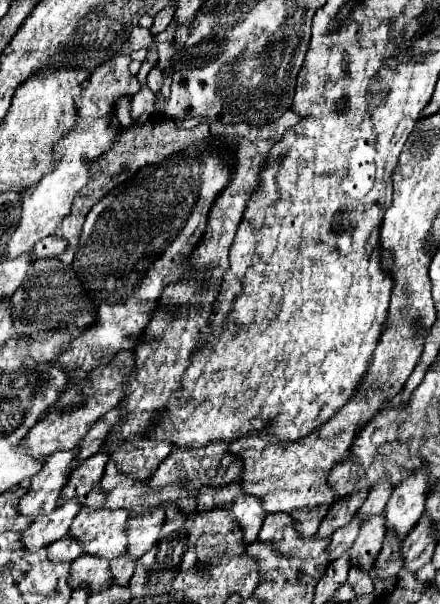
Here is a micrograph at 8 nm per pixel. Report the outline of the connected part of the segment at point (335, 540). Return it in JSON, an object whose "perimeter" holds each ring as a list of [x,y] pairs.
{"perimeter":[[[354,513],[354,517],[350,519],[350,523],[346,523],[344,527],[336,529],[334,535],[332,535],[332,541],[330,541],[330,559],[338,559],[344,551],[348,551],[358,535],[358,529],[360,529],[362,521],[358,517],[358,513]]]}

